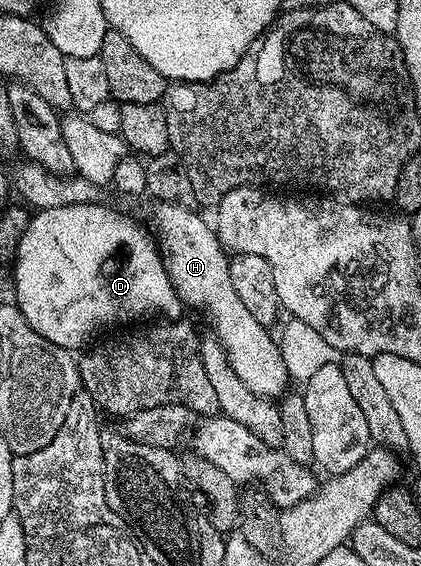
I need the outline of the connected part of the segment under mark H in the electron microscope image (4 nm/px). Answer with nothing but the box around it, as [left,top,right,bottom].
[150,203,291,398]

